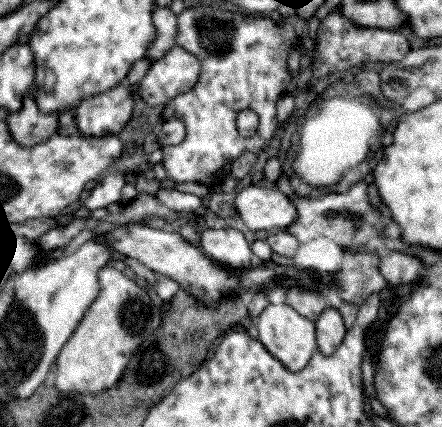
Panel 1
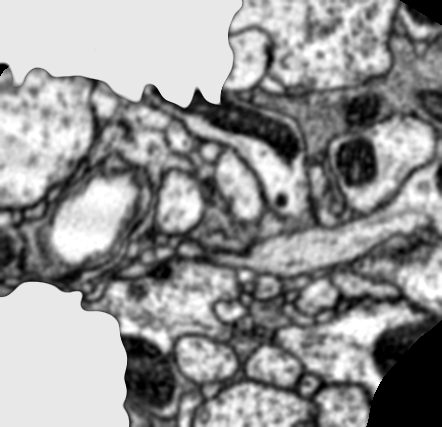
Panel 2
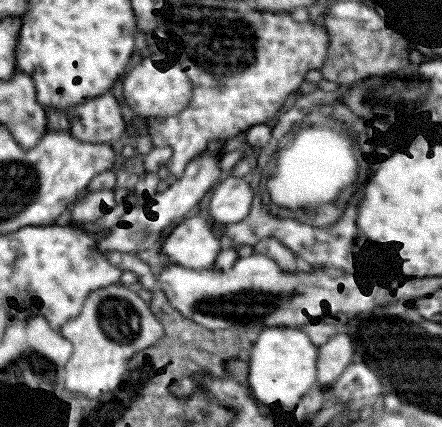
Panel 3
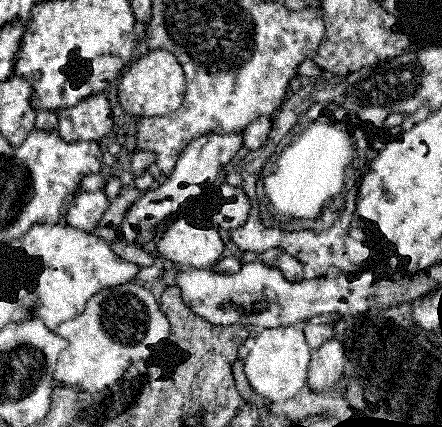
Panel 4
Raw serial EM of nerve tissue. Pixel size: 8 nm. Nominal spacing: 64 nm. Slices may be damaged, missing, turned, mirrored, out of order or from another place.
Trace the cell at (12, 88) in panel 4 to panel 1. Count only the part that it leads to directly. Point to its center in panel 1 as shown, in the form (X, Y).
(29, 128)

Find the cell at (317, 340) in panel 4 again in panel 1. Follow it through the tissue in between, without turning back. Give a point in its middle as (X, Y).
(308, 305)

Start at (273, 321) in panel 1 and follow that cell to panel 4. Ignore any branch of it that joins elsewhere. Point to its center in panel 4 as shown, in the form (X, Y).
(277, 369)

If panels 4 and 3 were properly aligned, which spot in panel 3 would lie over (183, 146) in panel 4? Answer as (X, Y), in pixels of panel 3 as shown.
(191, 145)

